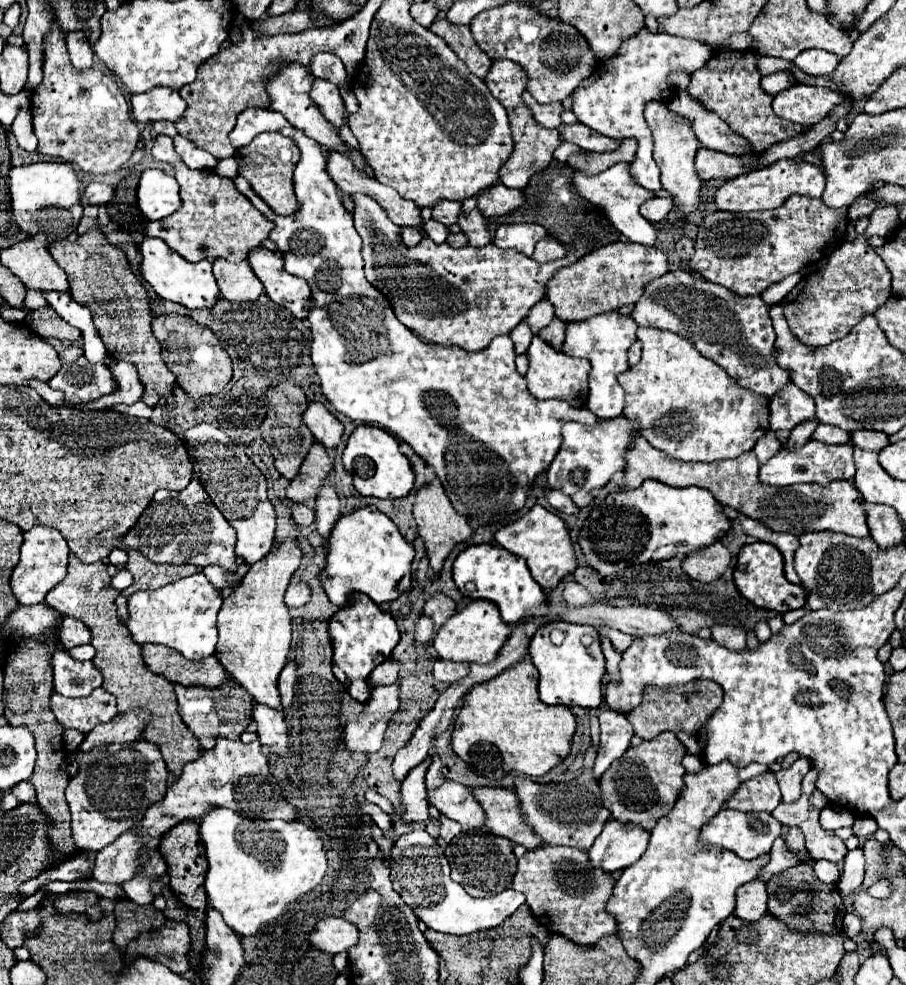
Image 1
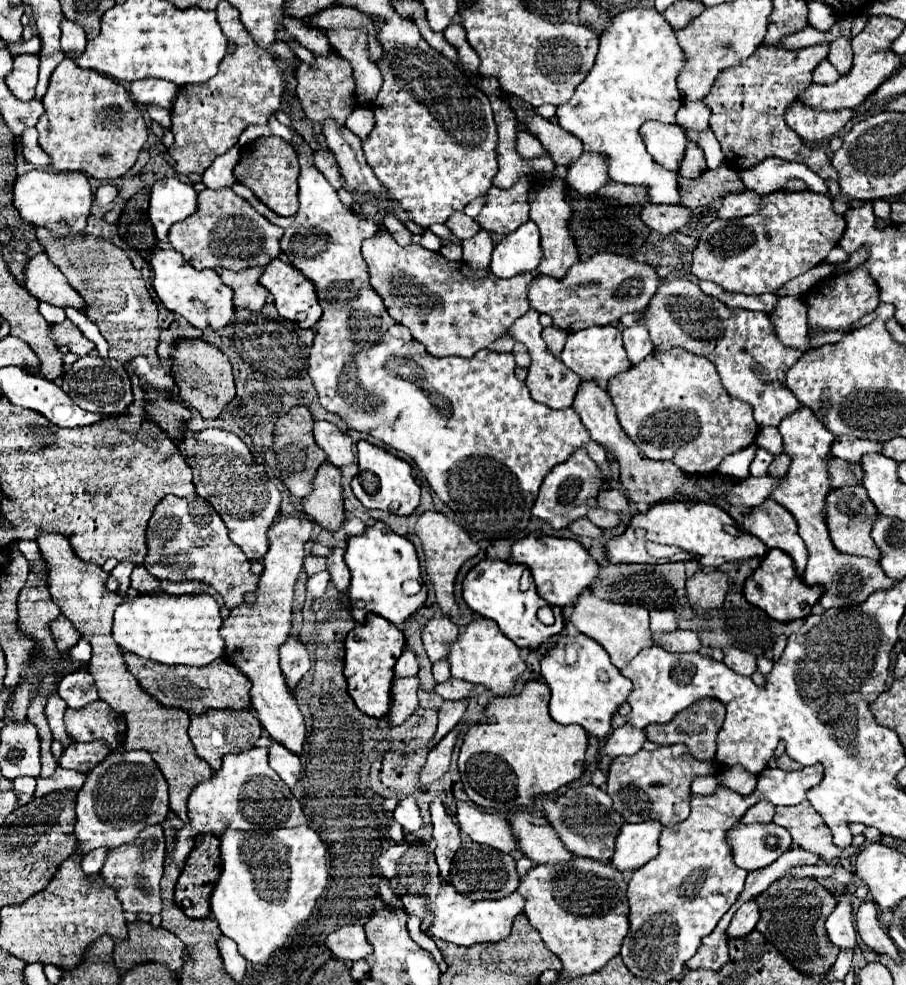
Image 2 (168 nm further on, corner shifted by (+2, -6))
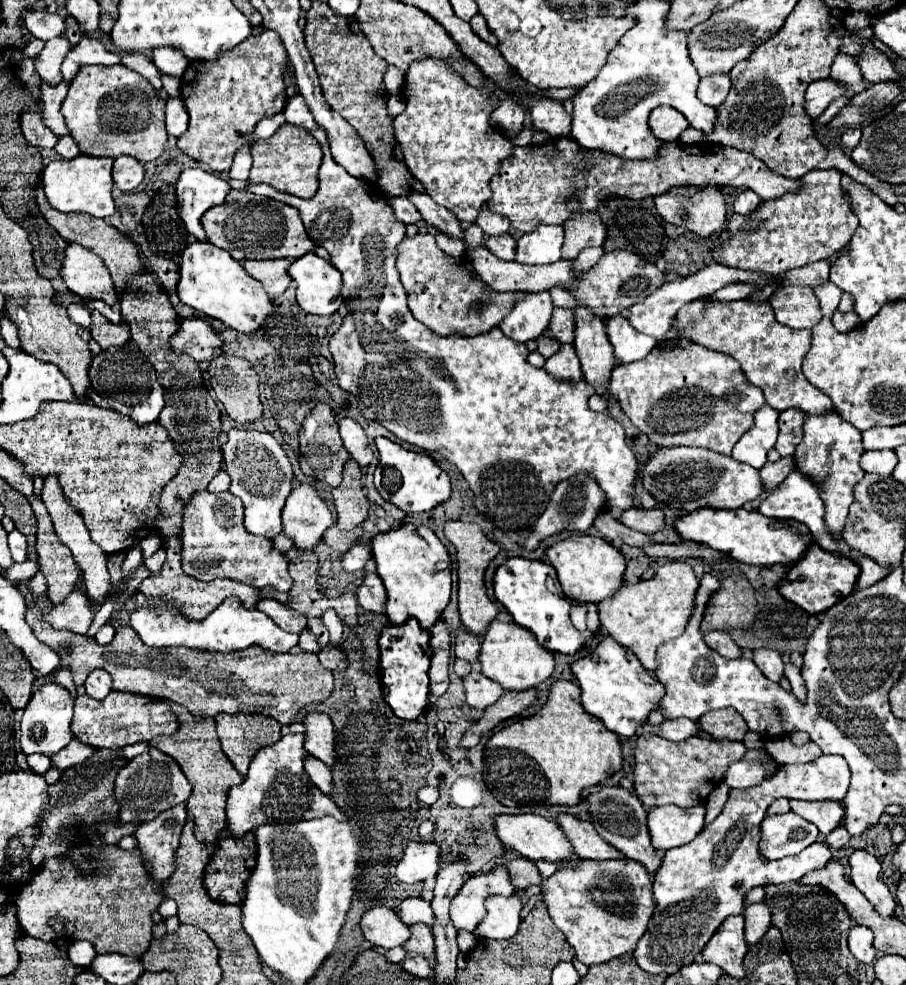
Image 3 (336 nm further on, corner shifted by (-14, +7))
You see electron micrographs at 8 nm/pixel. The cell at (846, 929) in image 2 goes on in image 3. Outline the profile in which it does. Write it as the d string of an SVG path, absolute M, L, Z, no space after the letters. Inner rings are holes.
M854 924L850 930L850 936L848 936L848 946L860 964L872 964L874 962L876 950L872 946L872 932L868 928Z

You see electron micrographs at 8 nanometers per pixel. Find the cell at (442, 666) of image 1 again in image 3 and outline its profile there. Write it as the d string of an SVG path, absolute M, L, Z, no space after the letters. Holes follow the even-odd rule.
M470 672L464 678L464 688L466 688L466 698L468 698L468 706L476 708L476 710L486 710L488 706L492 706L502 694L502 686L492 682L490 678L484 678L484 674L480 672Z

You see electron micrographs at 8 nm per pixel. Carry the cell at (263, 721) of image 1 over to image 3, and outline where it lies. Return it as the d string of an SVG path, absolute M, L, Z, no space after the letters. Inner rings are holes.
M308 756L306 760L306 772L310 776L310 780L328 796L332 796L332 772L328 766L324 766L324 762L320 762L318 758Z

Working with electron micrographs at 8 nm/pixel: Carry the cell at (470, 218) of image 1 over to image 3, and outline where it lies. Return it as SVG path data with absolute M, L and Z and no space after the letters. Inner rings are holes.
M504 234L504 236L492 236L488 242L486 242L488 250L498 256L500 260L514 260L514 254L516 254L516 240L510 236L510 234Z

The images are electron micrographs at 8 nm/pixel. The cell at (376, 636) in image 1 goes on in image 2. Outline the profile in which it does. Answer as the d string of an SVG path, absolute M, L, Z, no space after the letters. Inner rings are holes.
M370 613L366 615L366 623L356 625L344 641L346 657L344 657L344 677L348 683L348 693L354 699L356 707L370 717L384 717L388 713L390 703L390 687L392 687L392 667L404 649L402 631L390 621Z

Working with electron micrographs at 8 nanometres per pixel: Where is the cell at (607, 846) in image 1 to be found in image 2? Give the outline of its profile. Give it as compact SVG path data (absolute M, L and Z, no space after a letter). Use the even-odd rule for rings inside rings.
M648 819L642 823L622 823L614 843L614 855L610 865L618 871L638 869L658 855L658 837L662 825Z

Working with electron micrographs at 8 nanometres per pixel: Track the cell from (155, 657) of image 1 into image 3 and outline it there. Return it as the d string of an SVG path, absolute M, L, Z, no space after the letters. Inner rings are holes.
M22 582L18 584L20 592L24 594L24 598L28 600L28 624L32 626L34 634L38 636L38 640L42 640L44 644L48 644L50 648L54 648L60 656L62 656L62 668L70 668L72 676L74 676L74 684L80 686L86 682L88 674L96 668L106 670L114 684L112 688L118 692L128 692L128 694L144 694L144 696L152 696L152 698L160 698L160 700L172 700L178 702L182 706L186 706L192 714L196 716L210 716L214 718L216 714L262 714L268 718L274 718L280 724L294 724L308 706L312 704L320 704L324 700L330 698L332 690L334 690L334 678L332 672L328 672L316 654L302 650L300 646L292 648L286 654L274 654L268 650L262 650L260 646L250 646L246 650L236 650L230 654L210 654L208 650L192 650L192 648L152 648L146 646L140 636L136 634L136 630L132 630L130 626L120 626L116 628L116 636L108 646L100 646L96 644L96 640L88 640L86 636L80 634L72 634L68 630L54 630L46 620L44 614L50 608L50 600L46 596L40 596L36 602L30 596L30 582ZM64 642L72 644L72 650L66 652Z

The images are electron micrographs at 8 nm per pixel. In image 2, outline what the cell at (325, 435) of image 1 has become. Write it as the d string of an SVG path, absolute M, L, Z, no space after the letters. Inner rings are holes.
M314 421L314 439L320 449L324 449L328 461L336 467L344 467L352 463L352 439L340 431L336 425L328 421Z

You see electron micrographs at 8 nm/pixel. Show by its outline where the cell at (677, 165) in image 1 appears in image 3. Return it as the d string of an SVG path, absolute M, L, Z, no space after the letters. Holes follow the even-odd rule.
M658 106L650 112L648 116L648 126L652 130L652 134L658 140L670 140L670 138L678 138L690 124L688 120L674 110L672 106Z

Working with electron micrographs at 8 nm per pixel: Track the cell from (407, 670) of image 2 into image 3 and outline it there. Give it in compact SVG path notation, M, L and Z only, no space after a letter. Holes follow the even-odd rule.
M438 620L438 622L432 626L430 634L432 634L432 640L430 640L432 650L450 648L450 644L452 644L452 636L450 636L450 630L448 630L448 624L446 624L446 622Z

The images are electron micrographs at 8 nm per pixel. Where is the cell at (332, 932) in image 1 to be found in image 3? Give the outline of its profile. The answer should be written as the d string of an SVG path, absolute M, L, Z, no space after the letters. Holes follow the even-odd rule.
M386 906L370 908L360 922L364 938L386 950L402 946L410 938L410 926L404 924L398 914Z

